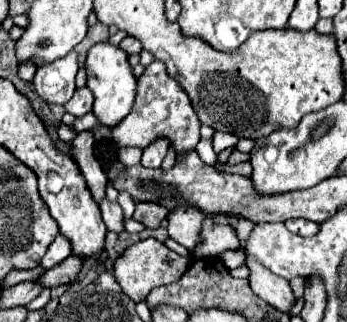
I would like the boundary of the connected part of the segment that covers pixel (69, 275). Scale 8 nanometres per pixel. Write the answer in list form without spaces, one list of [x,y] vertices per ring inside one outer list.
[[[70,255],[66,257],[66,261],[62,261],[60,265],[48,269],[40,279],[38,283],[42,285],[48,285],[48,287],[58,287],[58,285],[68,285],[68,283],[74,283],[80,269],[82,269],[82,263],[84,259],[78,257],[78,255]]]

